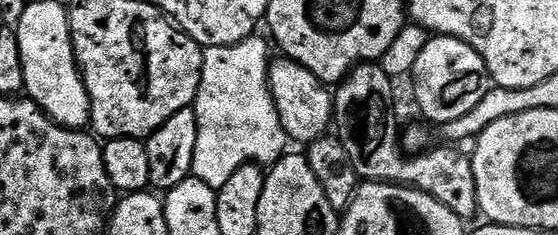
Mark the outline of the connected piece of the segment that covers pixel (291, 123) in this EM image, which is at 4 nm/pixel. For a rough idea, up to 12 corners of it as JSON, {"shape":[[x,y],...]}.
{"shape":[[287,57],[270,63],[282,129],[293,144],[329,134],[334,95]]}

